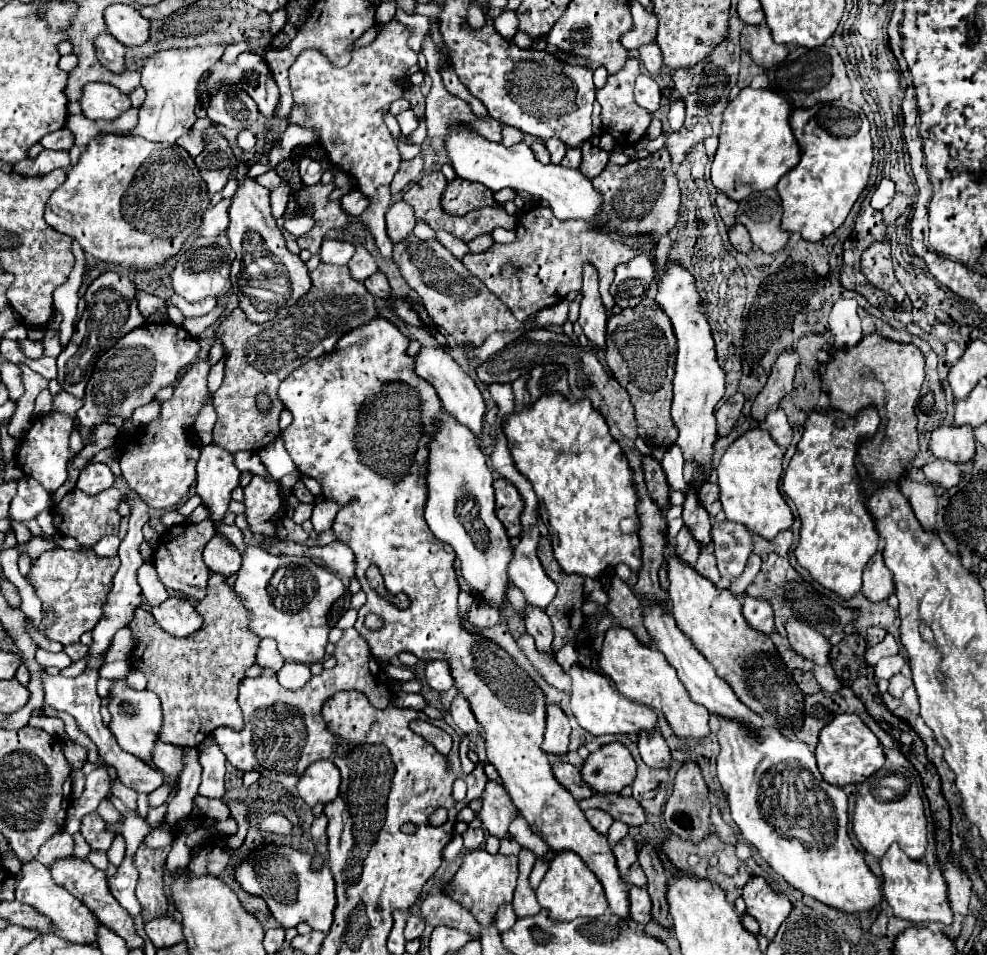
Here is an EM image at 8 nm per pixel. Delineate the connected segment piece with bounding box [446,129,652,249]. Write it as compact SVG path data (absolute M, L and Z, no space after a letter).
M458 129L452 131L446 137L446 149L452 159L452 167L458 177L468 181L478 181L486 185L492 191L500 191L504 187L510 187L514 191L526 191L538 199L544 199L550 203L550 209L554 217L558 219L582 219L588 225L596 227L600 233L608 233L612 241L620 241L630 245L632 249L640 249L642 245L648 245L652 241L652 233L640 233L640 235L622 235L620 231L606 231L604 221L598 219L602 213L602 193L592 185L588 177L584 177L578 169L566 169L562 165L542 165L530 147L526 143L518 143L512 147L504 147L502 143L488 141L470 129Z

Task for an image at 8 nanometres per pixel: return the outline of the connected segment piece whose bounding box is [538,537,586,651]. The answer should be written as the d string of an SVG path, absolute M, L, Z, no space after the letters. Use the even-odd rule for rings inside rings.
M540 537L538 557L540 557L540 561L542 561L542 567L544 567L546 575L558 585L558 593L556 593L554 601L546 607L546 613L548 613L550 621L552 621L552 627L554 627L554 651L558 651L564 641L572 641L572 643L578 647L578 645L582 645L582 643L586 641L586 635L580 631L580 627L582 627L582 623L584 623L584 615L582 615L582 601L584 601L582 587L584 587L584 577L562 573L562 567L554 561L552 545L550 545L550 539L548 539L548 537Z

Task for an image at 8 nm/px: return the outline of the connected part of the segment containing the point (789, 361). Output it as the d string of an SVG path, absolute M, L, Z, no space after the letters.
M784 351L778 361L772 367L772 373L768 377L768 383L760 391L760 395L752 403L750 417L758 423L764 421L766 413L770 407L778 405L784 395L792 391L792 381L794 381L794 367L798 363L798 355L794 351Z

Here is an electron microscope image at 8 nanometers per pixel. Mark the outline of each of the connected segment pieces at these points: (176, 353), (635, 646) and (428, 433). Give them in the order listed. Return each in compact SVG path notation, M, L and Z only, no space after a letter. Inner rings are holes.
M146 323L136 327L132 333L126 333L114 349L108 349L86 385L84 405L78 411L80 435L84 445L90 443L94 429L106 423L108 417L132 417L134 409L154 401L156 393L164 387L172 387L178 375L190 367L200 353L198 341L190 337L190 333L174 323Z
M614 625L604 633L604 643L598 653L598 667L614 681L616 689L630 701L642 703L666 715L672 731L680 737L704 737L708 735L708 717L710 713L696 705L686 693L682 681L674 673L674 667L666 661L664 653L658 653L652 647L642 645L632 631Z
M374 317L368 323L348 331L342 335L334 347L334 351L324 353L320 359L312 359L294 369L278 389L278 397L284 403L284 407L292 413L292 423L280 433L280 439L284 441L284 447L292 461L296 463L296 469L302 475L308 475L316 479L324 491L324 499L336 501L340 507L332 531L336 539L344 545L348 545L356 555L356 579L360 581L364 593L368 595L366 605L358 611L356 629L362 633L362 637L368 641L372 655L386 663L390 657L408 651L414 653L418 659L430 661L430 659L442 659L450 663L450 673L456 681L456 687L468 697L470 707L478 719L478 723L484 727L484 739L486 739L486 751L488 761L496 767L500 773L502 785L512 797L518 813L528 821L534 833L538 833L550 849L564 851L570 849L576 855L582 857L582 861L588 865L588 869L600 879L604 885L610 911L628 919L628 885L620 879L616 869L616 859L612 855L612 849L608 847L608 839L600 835L584 817L582 809L578 807L578 801L574 801L572 793L564 789L558 779L552 773L552 767L548 763L548 755L542 751L542 739L544 739L544 707L546 699L542 691L536 687L536 683L492 641L486 637L474 637L472 633L462 629L462 623L458 621L458 581L454 573L454 549L446 545L444 541L438 541L424 517L422 509L426 505L428 497L428 485L426 485L426 473L428 473L428 447L436 431L436 417L442 413L442 401L436 395L434 387L416 375L414 371L414 357L408 355L410 337L406 337L394 323L388 319ZM390 381L404 381L410 385L412 399L400 399L400 415L360 415L362 401L370 401L382 385ZM348 429L352 429L352 437L348 437ZM380 445L388 445L388 451L374 455ZM350 499L356 499L352 507L344 507ZM370 565L378 565L384 587L390 595L406 593L410 597L408 609L398 609L390 601L382 599L366 581L366 569ZM368 613L376 613L382 619L380 629L368 629L364 625L364 619Z

